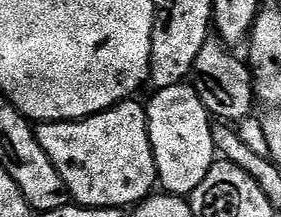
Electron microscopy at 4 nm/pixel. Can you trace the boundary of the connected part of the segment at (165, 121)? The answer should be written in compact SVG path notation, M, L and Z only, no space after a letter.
M189 82L177 83L163 91L155 90L153 94L150 103L145 104L145 109L150 144L158 170L158 183L163 192L188 197L194 192L196 185L200 185L200 181L208 177L208 169L212 169L212 165L216 162L214 128L210 110L206 108L204 101L200 101L196 89Z

